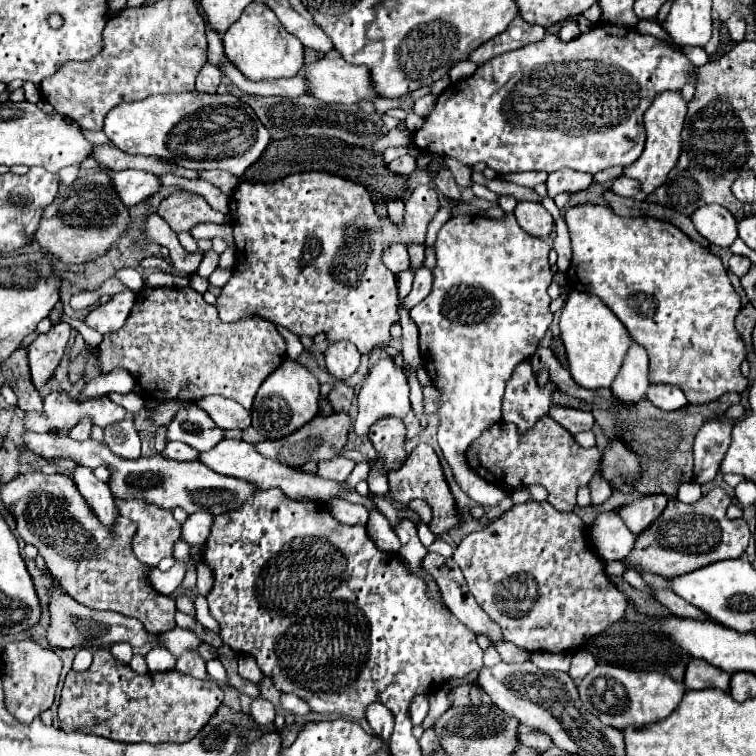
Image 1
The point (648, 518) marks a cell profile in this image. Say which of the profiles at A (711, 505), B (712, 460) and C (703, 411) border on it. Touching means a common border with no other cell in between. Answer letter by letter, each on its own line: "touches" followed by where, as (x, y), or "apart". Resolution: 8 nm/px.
A: touches (654, 521)
B: apart
C: touches (656, 494)

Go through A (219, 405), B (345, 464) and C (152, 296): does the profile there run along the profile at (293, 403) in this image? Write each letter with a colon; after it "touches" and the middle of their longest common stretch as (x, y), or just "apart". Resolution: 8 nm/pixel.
A: touches (250, 418)
B: apart
C: touches (263, 381)

